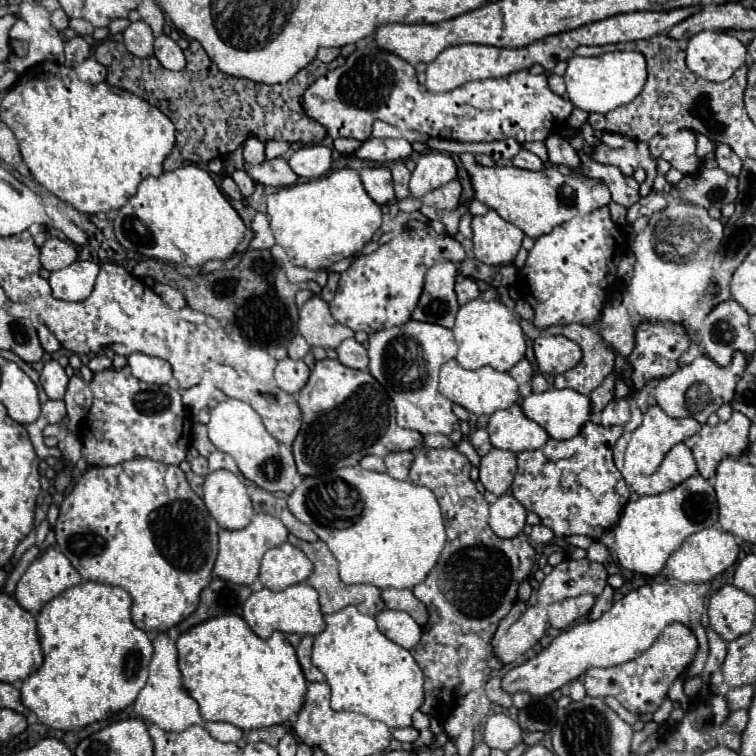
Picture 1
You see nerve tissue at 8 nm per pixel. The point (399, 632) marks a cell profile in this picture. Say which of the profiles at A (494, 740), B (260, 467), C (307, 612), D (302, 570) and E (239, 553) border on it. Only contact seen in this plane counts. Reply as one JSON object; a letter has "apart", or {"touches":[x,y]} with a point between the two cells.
{"A":"apart","B":"apart","C":"apart","D":"apart","E":"apart"}

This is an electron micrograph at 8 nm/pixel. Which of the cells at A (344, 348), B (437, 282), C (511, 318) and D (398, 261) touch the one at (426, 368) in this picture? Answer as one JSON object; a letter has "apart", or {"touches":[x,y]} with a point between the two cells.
{"A":{"touches":[368,359]},"B":{"touches":[431,322]},"C":{"touches":[455,343]},"D":{"touches":[390,326]}}

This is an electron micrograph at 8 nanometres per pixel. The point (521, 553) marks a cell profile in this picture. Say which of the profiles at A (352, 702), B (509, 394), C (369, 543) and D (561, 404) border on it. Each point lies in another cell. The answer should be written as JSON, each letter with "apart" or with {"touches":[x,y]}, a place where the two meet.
{"A":{"touches":[423,676]},"B":"apart","C":{"touches":[431,492]},"D":"apart"}

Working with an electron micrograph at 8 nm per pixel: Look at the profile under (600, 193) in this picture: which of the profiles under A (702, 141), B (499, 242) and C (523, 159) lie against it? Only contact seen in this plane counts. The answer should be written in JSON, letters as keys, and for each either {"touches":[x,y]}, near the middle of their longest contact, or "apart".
{"A":"apart","B":{"touches":[507,220]},"C":{"touches":[526,168]}}

